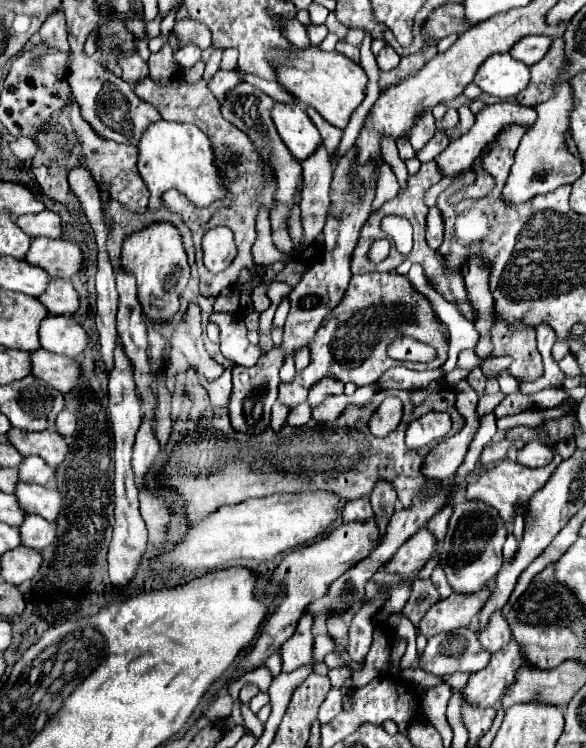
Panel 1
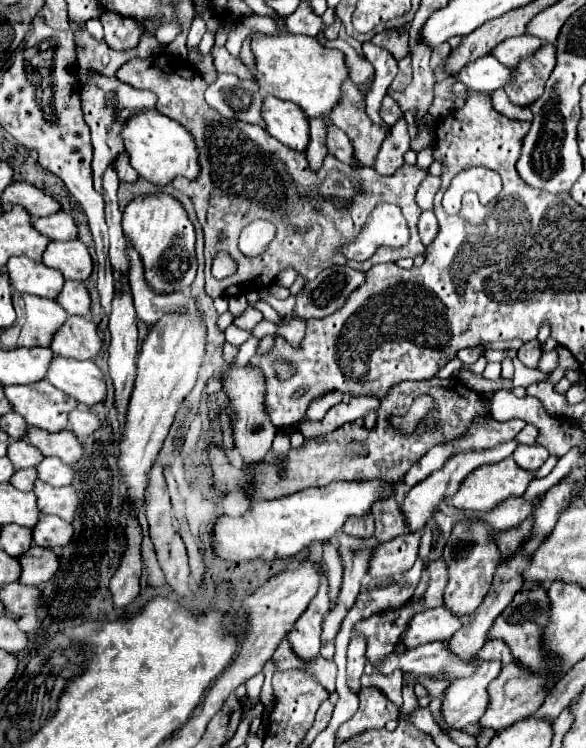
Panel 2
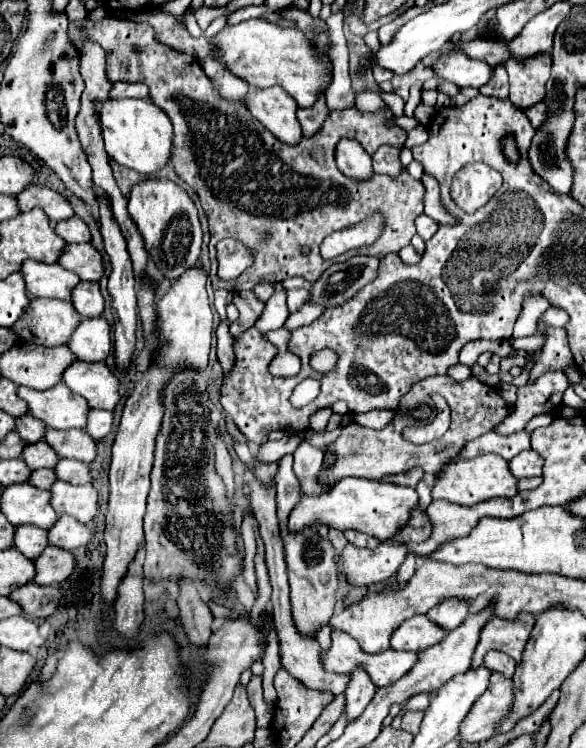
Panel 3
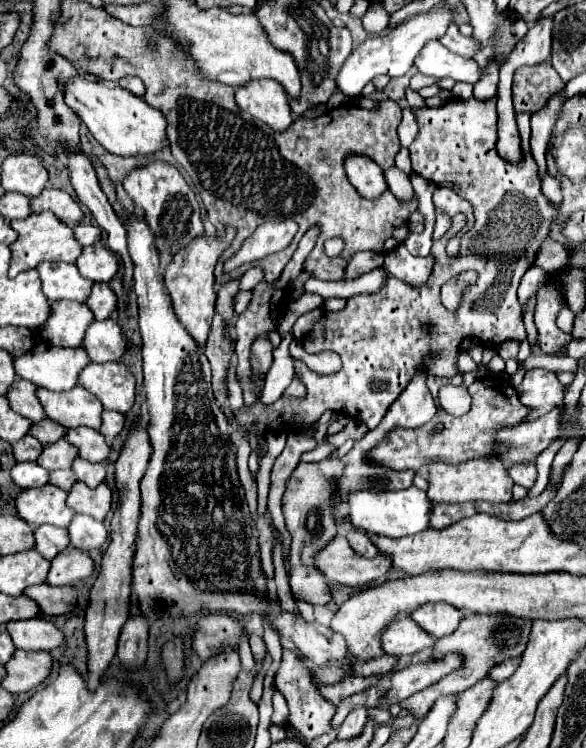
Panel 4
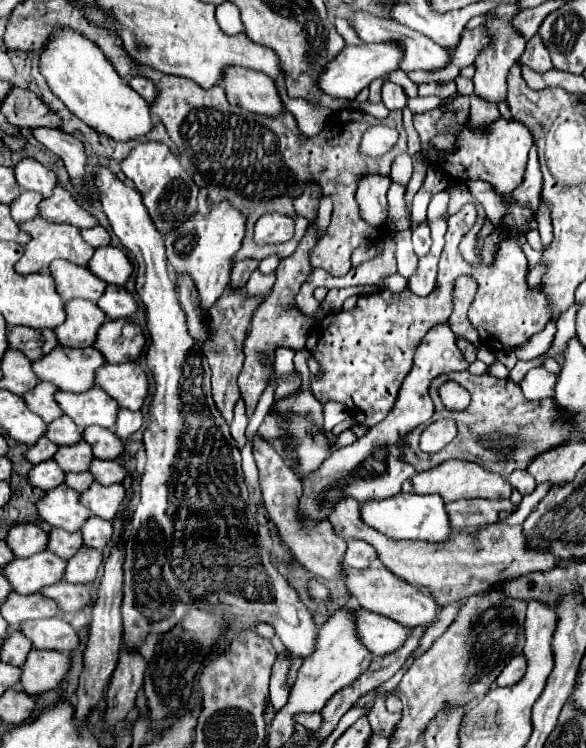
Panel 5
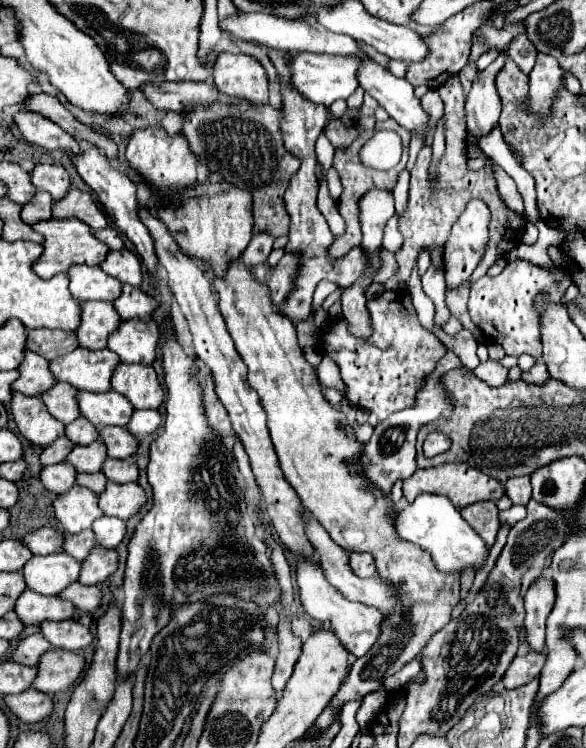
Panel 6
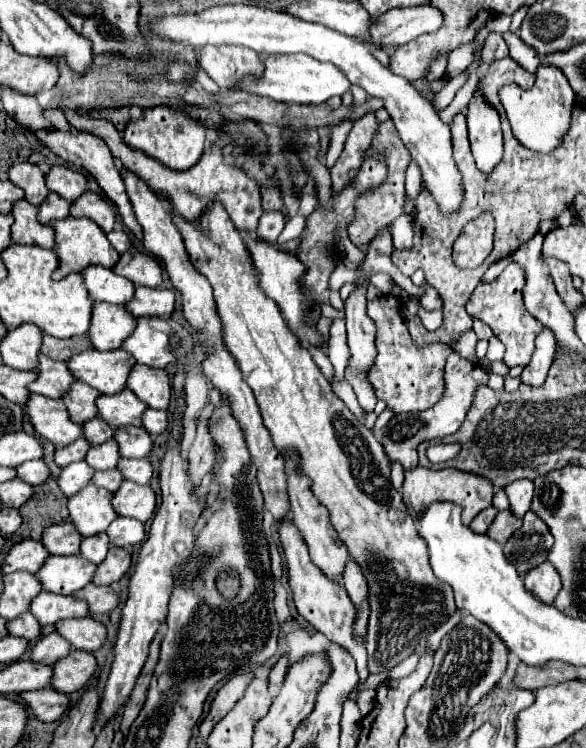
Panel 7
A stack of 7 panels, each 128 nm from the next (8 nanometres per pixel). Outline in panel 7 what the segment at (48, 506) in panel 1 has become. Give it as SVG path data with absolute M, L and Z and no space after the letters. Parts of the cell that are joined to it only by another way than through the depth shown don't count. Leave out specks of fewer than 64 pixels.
M124 480L114 492L112 506L116 508L118 516L128 516L146 522L152 518L152 512L156 508L156 494L150 486L140 486L136 482Z

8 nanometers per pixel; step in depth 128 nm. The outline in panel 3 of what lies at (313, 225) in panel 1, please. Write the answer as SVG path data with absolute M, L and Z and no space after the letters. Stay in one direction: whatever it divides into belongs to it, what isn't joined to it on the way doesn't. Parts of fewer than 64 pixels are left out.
M320 96L312 108L300 108L298 120L300 120L304 136L314 136L316 132L320 132L320 124L324 124L326 116L328 116L328 106L324 96Z

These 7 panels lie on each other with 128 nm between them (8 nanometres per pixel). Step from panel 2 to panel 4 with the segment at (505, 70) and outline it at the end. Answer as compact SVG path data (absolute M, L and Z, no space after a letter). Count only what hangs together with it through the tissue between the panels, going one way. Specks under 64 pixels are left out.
M440 42L426 44L414 64L422 74L432 78L452 78L468 84L476 84L480 80L480 66L474 60L448 52Z

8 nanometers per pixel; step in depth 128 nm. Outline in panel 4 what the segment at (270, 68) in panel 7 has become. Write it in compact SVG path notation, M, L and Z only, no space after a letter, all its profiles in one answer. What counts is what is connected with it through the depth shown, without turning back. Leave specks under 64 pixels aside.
M444 4L438 10L418 14L414 18L402 22L400 26L384 32L384 36L380 36L380 38L370 38L370 40L362 42L344 62L344 66L338 74L338 80L336 80L338 88L350 98L358 98L362 94L362 88L378 74L404 76L414 66L414 60L420 54L420 50L424 48L424 44L428 44L430 40L440 40L440 36L444 36L444 32L456 18L454 12L456 12L456 8L452 4Z

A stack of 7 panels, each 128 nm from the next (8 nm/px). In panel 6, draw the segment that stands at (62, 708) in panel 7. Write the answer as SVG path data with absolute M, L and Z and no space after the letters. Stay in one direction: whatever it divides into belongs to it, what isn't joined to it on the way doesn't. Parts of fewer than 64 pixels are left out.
M28 688L20 694L4 696L4 702L6 702L8 710L26 724L40 722L42 718L46 718L52 712L50 696L44 692L36 692L34 688Z

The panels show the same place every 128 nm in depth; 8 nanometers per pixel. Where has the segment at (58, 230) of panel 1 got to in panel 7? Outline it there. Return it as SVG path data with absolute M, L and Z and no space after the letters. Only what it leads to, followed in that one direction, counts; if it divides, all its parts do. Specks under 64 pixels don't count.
M112 230L112 232L110 232L110 234L106 234L106 236L108 236L110 244L112 244L118 252L126 252L126 250L130 250L130 248L132 248L132 242L130 242L128 234L126 234L126 232L122 232L122 230Z

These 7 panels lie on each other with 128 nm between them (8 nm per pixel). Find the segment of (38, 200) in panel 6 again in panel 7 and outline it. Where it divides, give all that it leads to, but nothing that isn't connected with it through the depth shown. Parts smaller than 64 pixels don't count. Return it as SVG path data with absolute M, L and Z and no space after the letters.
M50 192L44 200L44 204L38 206L40 208L40 224L48 224L50 220L60 220L60 218L66 218L68 216L68 208L70 208L70 202L60 198L58 194Z

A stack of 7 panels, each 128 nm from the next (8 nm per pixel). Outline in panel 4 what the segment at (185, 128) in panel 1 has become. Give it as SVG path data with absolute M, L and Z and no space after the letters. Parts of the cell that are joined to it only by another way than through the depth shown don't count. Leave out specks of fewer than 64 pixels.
M78 76L66 90L66 104L80 116L92 136L116 156L152 156L164 148L168 126L166 116L152 108L144 98L138 98L120 86L108 88L100 80L86 80Z

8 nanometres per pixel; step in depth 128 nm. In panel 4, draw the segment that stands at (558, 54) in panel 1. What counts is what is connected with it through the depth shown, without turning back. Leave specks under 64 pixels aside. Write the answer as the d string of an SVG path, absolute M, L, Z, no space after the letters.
M544 62L536 66L518 68L514 74L512 94L514 94L514 106L516 112L536 112L544 106L550 94L556 94L564 88L564 82L554 72L554 68Z

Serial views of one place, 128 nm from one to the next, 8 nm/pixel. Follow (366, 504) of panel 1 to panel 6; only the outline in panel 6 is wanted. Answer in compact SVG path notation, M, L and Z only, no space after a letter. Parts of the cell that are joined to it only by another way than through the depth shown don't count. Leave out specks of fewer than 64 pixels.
M350 552L350 566L356 576L368 578L376 574L376 566L370 552Z

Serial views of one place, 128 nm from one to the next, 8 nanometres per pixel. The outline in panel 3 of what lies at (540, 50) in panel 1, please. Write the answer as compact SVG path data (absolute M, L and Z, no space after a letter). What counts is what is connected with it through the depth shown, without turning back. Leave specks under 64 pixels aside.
M472 40L462 44L462 50L478 60L488 62L490 66L504 64L510 58L510 46L506 40Z

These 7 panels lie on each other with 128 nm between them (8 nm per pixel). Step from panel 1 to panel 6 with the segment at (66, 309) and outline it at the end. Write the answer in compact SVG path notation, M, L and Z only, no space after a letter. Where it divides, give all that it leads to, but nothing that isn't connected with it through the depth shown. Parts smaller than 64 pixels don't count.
M124 284L122 294L114 300L114 308L122 320L130 320L138 316L148 316L156 308L156 302L142 290Z

